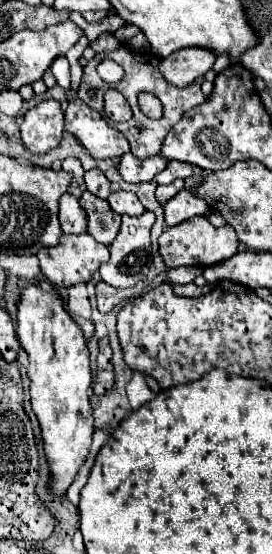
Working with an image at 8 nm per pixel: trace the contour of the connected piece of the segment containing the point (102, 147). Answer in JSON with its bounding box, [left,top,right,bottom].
[65,97,129,159]

